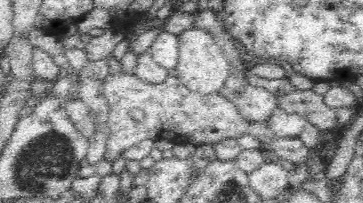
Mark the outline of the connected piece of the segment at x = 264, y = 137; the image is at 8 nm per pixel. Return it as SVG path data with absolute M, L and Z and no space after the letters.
M110 73L102 80L100 95L105 97L109 112L99 116L95 110L89 110L95 127L103 120L107 132L106 149L103 152L105 161L113 163L121 153L127 152L142 141L173 141L173 143L193 143L203 145L219 143L224 139L239 139L241 135L253 135L259 139L262 147L275 151L277 156L296 165L306 163L310 149L297 138L283 138L275 135L265 123L249 122L241 116L238 108L221 97L219 92L210 95L197 94L184 87L178 77L167 77L162 83L151 84L137 78L137 75L125 73Z

